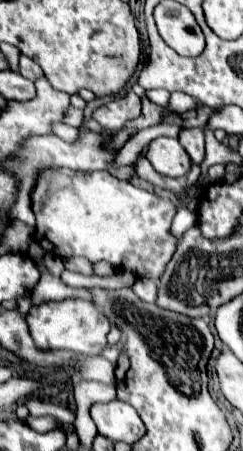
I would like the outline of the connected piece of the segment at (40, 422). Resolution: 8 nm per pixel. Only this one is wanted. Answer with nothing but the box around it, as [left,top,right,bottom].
[25,416,61,432]

